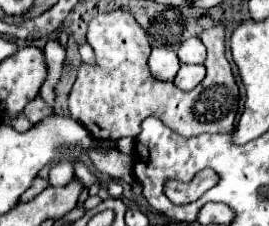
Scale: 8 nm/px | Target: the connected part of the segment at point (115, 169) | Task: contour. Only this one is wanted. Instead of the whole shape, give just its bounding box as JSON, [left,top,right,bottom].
[88,149,134,184]

